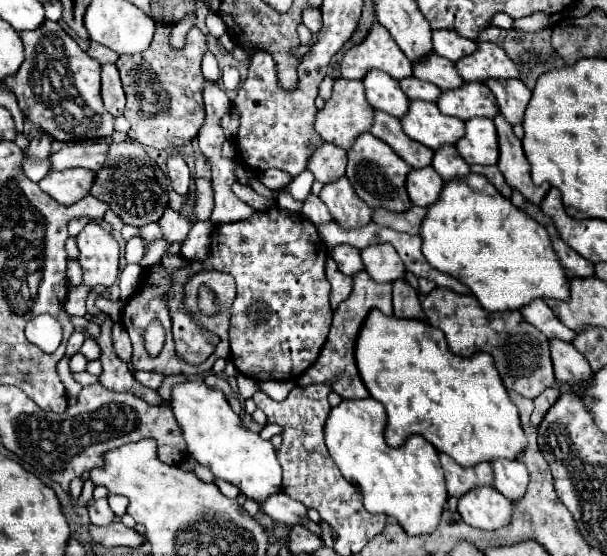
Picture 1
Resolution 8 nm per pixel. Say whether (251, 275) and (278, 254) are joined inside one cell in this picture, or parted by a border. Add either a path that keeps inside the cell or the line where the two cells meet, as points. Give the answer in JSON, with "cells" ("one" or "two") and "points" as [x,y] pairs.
{"cells":"one","points":[[263,259]]}

